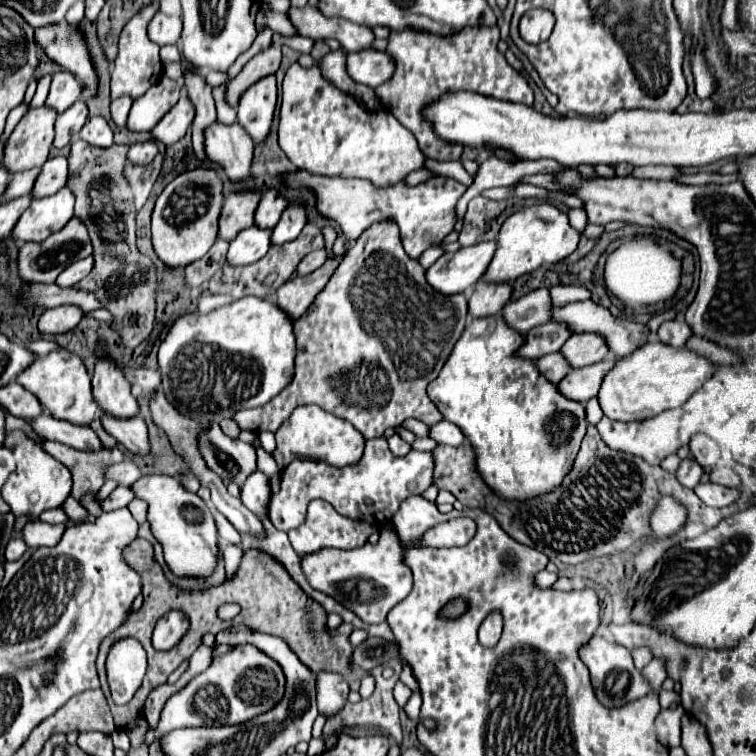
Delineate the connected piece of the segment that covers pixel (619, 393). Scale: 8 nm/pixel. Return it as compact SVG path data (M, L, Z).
M660 340L648 342L632 356L618 360L618 364L606 374L598 400L608 418L620 422L638 422L654 418L664 410L682 406L696 392L696 386L702 386L712 374L714 364L698 352L688 348L672 348Z

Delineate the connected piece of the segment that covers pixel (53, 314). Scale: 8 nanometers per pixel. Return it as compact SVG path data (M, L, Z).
M68 304L56 306L56 308L48 308L42 314L38 328L44 334L60 334L60 332L72 330L82 318L84 318L84 312L78 306L68 306Z

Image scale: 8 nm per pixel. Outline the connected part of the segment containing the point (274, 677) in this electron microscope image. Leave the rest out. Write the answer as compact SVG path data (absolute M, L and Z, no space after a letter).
M242 644L234 646L224 656L212 660L210 668L198 674L184 690L176 692L164 706L162 718L156 730L148 730L146 742L152 744L162 734L176 728L192 726L222 726L222 724L242 724L258 714L268 712L278 704L284 694L284 672L272 658L260 652L256 646Z

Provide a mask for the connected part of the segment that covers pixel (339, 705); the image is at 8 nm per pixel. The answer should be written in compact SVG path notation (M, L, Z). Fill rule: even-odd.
M320 672L316 690L318 690L318 710L324 718L330 718L336 716L348 702L350 686L342 674Z

